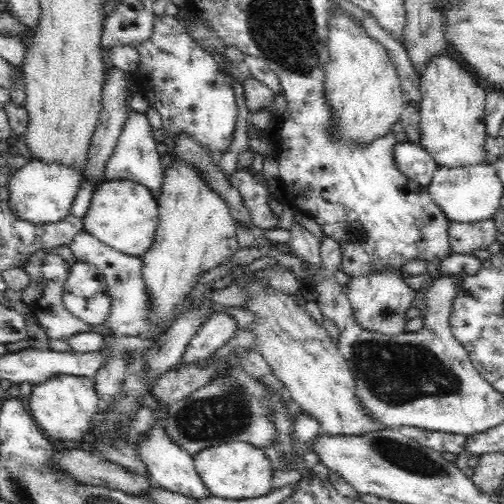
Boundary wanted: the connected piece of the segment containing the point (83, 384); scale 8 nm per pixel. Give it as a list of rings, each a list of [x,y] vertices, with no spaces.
[[[56,376],[44,384],[32,387],[28,398],[33,419],[46,437],[64,442],[85,442],[92,430],[92,418],[102,409],[100,395],[91,378]]]

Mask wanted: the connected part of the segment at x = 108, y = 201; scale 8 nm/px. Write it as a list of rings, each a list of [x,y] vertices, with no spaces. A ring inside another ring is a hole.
[[[105,180],[93,192],[87,213],[83,217],[84,230],[102,244],[122,254],[141,257],[154,242],[159,210],[157,198],[144,184],[129,180]]]

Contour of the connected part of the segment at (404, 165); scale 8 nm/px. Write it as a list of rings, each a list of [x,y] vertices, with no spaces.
[[[408,141],[396,143],[393,157],[400,172],[422,186],[428,186],[438,168],[437,162],[425,148]]]

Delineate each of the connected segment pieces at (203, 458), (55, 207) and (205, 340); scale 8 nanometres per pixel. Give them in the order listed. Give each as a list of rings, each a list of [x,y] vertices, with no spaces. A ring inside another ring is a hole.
[[[235,441],[205,449],[194,457],[198,475],[213,496],[229,500],[247,500],[259,498],[272,492],[274,468],[270,458],[260,447],[251,443]]]
[[[29,159],[28,163],[14,171],[9,181],[4,182],[8,187],[8,203],[14,209],[14,215],[32,223],[53,223],[70,215],[74,198],[83,181],[83,172],[74,165]]]
[[[212,312],[210,318],[202,324],[202,328],[190,340],[190,344],[188,344],[181,359],[193,363],[198,359],[213,355],[218,348],[222,348],[234,336],[236,325],[236,320],[232,314]]]

